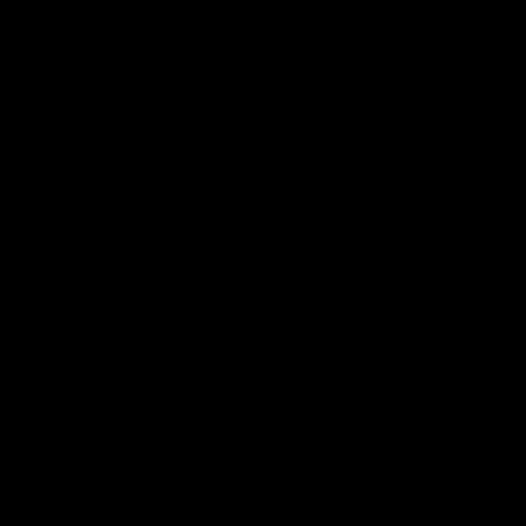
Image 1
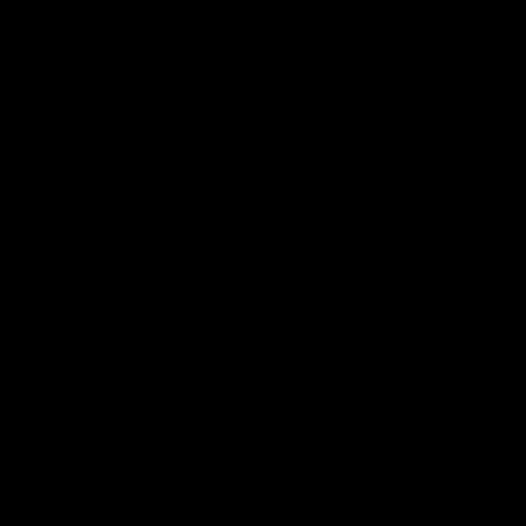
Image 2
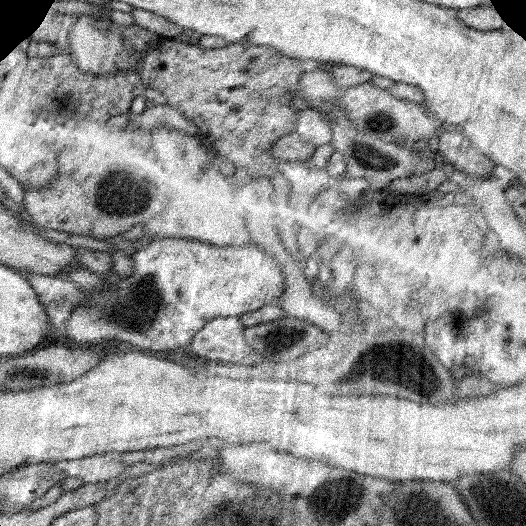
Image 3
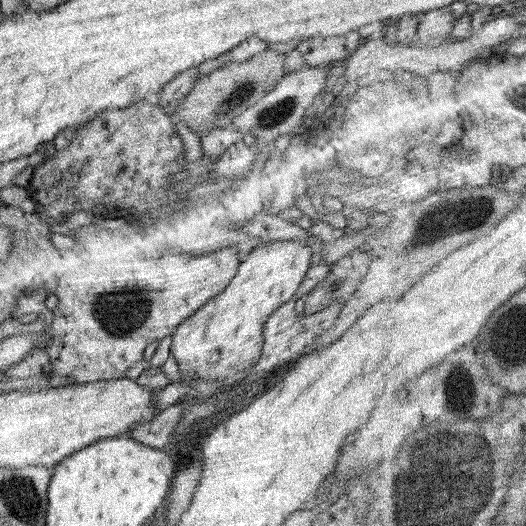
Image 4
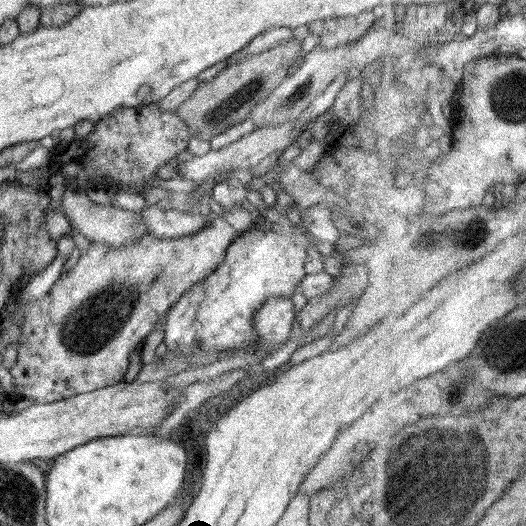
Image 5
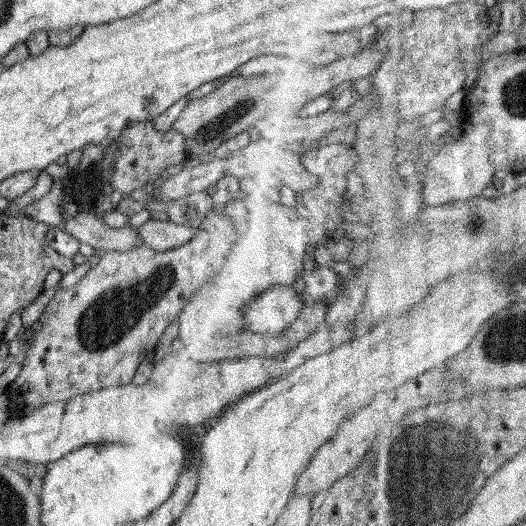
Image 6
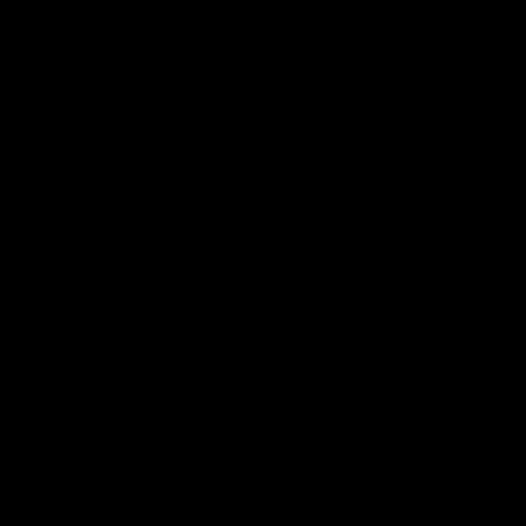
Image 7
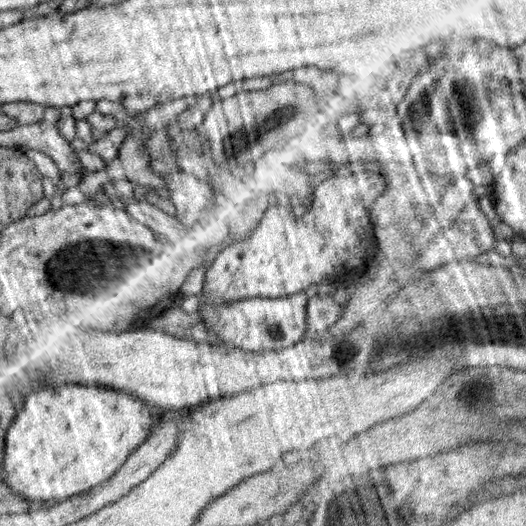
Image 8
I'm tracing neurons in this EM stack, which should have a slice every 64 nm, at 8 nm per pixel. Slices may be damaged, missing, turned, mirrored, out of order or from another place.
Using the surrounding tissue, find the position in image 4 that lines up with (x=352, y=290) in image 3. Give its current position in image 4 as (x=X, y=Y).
(x=354, y=209)

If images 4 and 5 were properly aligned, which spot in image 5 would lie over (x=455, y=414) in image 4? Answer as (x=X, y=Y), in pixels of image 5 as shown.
(x=452, y=412)

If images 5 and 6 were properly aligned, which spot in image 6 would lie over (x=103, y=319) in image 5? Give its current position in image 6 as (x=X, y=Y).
(x=119, y=316)

